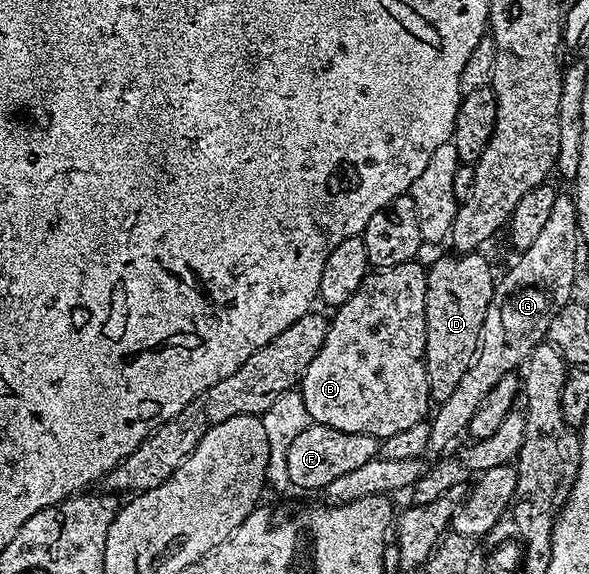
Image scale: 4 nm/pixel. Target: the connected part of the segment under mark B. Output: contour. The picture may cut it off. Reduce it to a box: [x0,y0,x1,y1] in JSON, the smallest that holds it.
[300,261,432,441]

